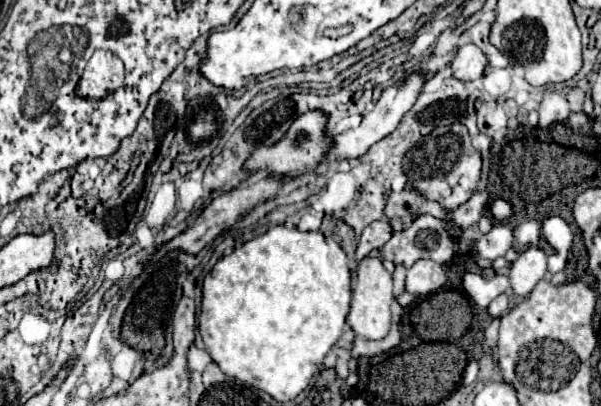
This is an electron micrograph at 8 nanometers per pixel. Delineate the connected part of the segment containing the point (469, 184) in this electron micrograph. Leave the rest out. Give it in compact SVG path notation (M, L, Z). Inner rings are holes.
M453 123L447 127L437 127L429 135L425 135L407 153L405 171L413 189L417 189L427 199L441 203L445 209L455 209L461 203L469 201L469 197L477 189L481 177L481 153L473 149L467 127Z

